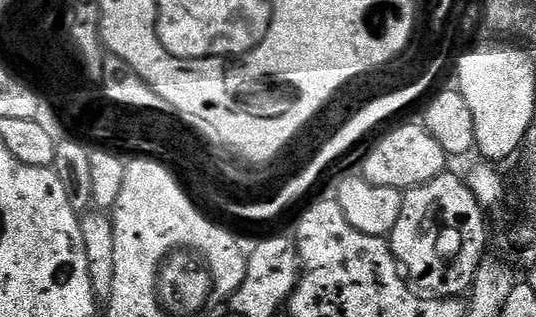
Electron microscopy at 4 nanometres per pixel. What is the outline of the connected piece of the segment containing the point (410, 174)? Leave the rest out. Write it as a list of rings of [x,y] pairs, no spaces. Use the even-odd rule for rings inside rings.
[[[422,124],[399,125],[391,129],[363,157],[361,176],[377,187],[393,187],[406,191],[437,179],[437,175],[448,172],[449,158],[447,152],[429,135]]]

